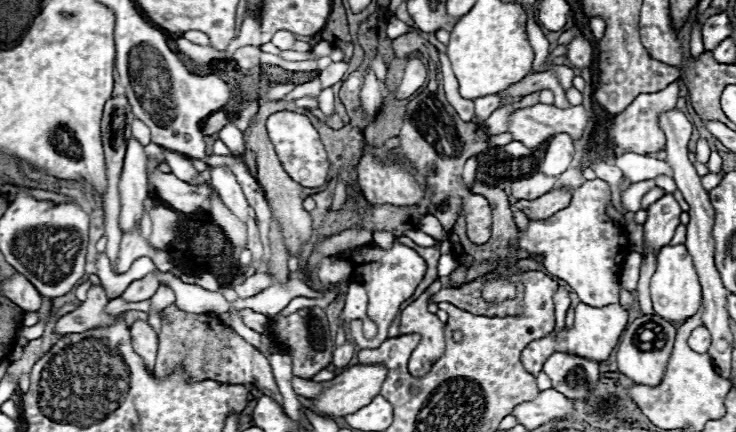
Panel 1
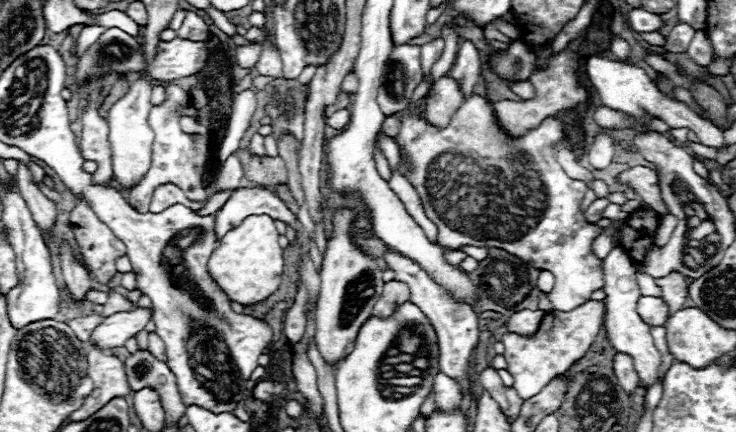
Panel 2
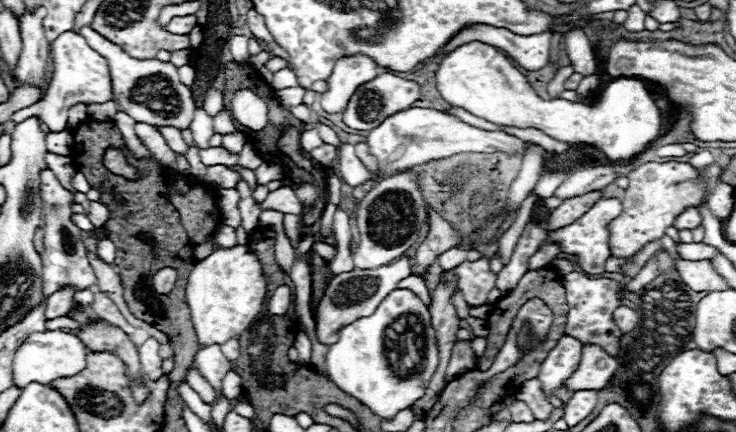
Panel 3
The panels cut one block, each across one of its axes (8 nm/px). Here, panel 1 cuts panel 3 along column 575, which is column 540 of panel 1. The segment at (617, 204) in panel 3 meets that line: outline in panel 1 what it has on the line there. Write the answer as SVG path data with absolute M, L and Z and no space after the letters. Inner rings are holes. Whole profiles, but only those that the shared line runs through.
M600 178L586 180L582 186L572 190L572 202L566 208L558 210L548 220L528 222L528 230L526 232L518 232L518 244L516 244L520 250L526 250L530 254L542 256L542 266L550 274L554 274L560 280L564 280L580 296L580 300L584 304L594 306L594 308L604 308L608 304L618 304L620 302L618 276L620 276L620 268L622 268L624 258L632 252L622 224L614 222L606 214L606 208L610 204L610 196L612 196L612 192L610 192L608 182L604 182Z

